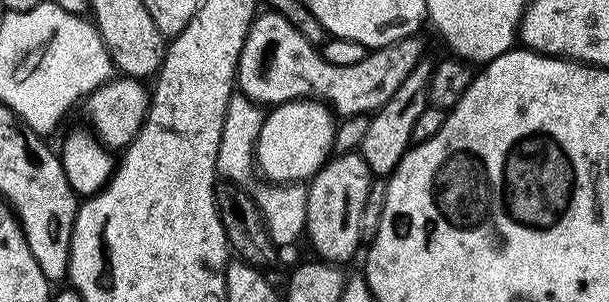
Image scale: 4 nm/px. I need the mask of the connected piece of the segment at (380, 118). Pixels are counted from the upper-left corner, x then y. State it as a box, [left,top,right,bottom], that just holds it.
[360,58,432,178]

